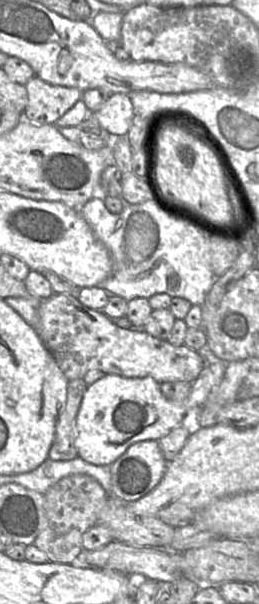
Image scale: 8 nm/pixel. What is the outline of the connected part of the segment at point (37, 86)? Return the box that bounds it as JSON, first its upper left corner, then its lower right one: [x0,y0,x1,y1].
[23,76,82,124]

